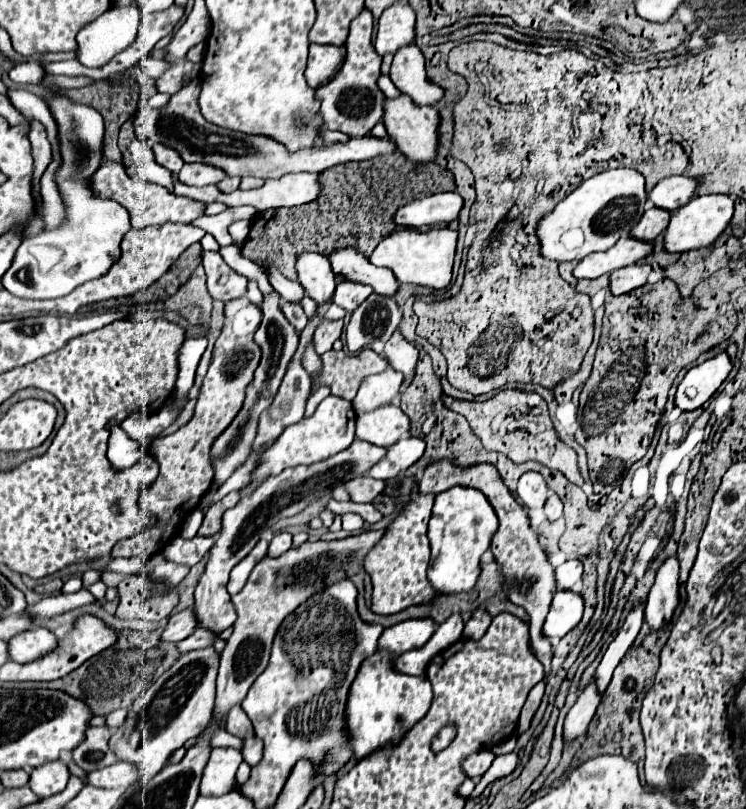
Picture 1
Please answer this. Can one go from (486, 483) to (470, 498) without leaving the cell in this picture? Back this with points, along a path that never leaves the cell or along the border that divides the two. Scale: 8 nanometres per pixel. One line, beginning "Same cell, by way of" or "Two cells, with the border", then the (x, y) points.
Two cells, with the border (436, 495), (456, 486), (481, 491), (493, 506), (499, 522), (497, 532), (491, 539), (490, 549)

